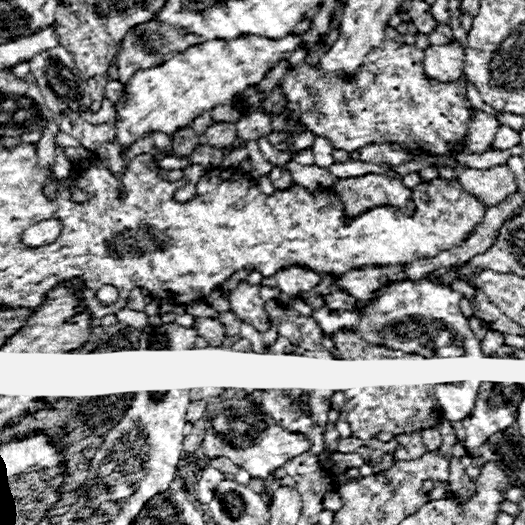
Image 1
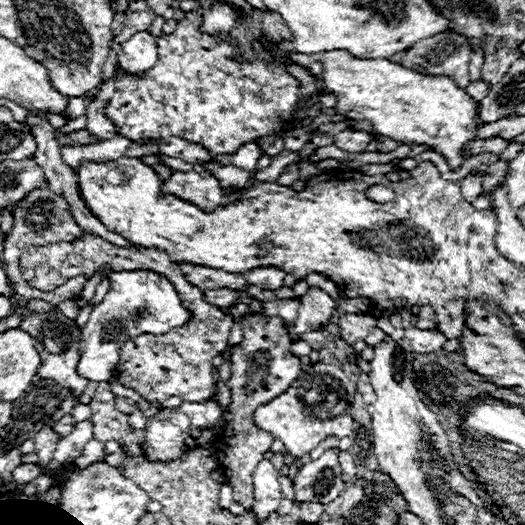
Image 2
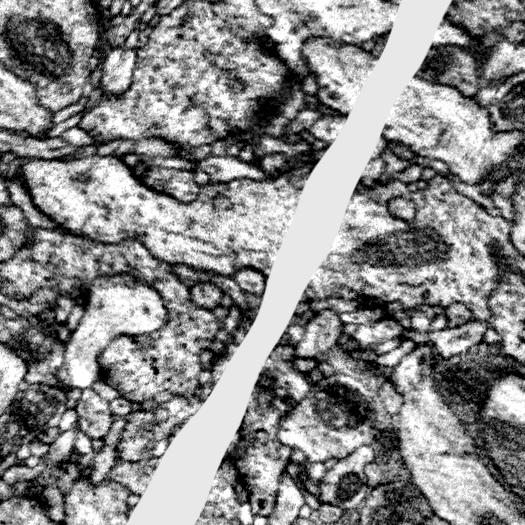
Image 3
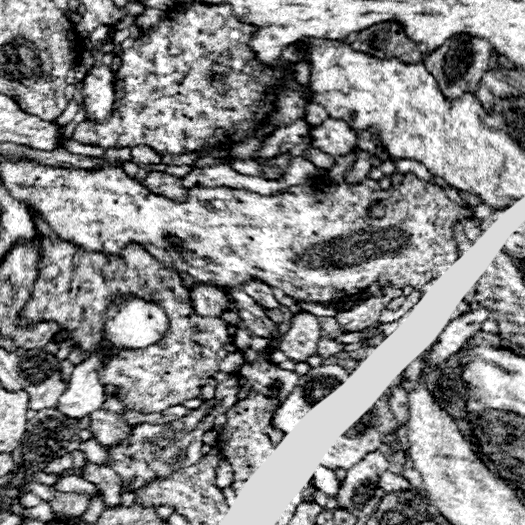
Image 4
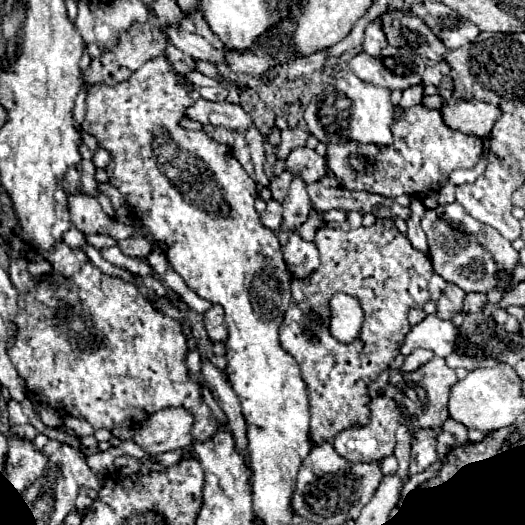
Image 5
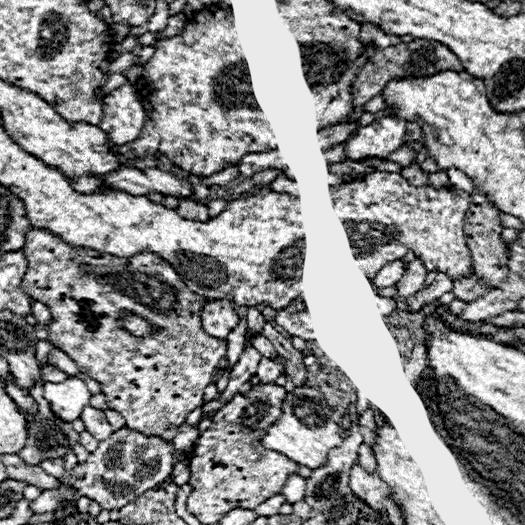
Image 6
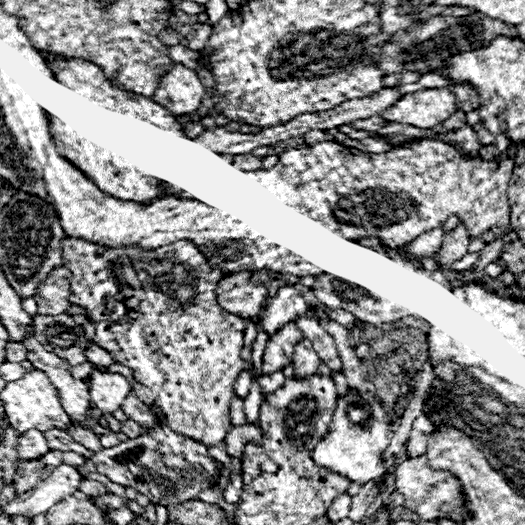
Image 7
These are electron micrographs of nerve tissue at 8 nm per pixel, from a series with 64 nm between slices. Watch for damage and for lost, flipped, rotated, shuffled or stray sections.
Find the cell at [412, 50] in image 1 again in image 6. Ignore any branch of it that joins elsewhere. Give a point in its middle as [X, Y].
[232, 84]

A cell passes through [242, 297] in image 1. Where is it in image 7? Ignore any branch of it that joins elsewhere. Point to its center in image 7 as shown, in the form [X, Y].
[305, 359]

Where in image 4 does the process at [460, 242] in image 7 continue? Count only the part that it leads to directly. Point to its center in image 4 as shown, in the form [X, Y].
[365, 315]

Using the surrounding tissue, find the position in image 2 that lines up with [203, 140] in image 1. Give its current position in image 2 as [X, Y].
[367, 144]

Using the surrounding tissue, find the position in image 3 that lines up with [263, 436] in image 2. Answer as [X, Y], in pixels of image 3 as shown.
[279, 443]

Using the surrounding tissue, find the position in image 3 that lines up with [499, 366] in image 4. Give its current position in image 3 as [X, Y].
[502, 376]

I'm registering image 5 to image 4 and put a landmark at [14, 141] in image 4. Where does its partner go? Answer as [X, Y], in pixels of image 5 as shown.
[240, 496]

